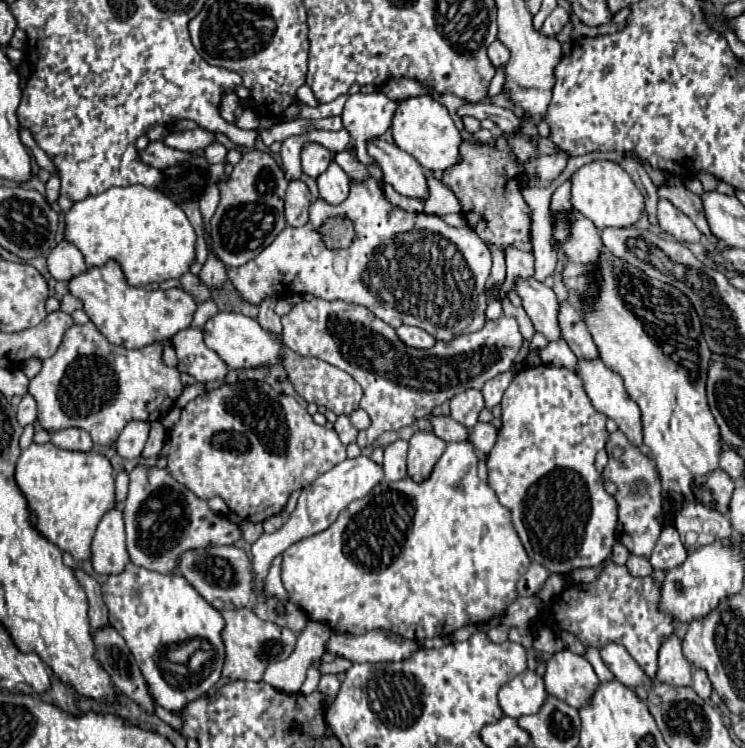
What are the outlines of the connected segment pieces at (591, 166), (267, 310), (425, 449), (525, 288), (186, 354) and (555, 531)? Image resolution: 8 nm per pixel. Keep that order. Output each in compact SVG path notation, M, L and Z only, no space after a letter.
M592 161L580 167L572 177L572 207L578 209L582 215L594 221L598 229L606 227L630 227L634 225L644 209L644 195L632 181L632 177L612 161Z
M266 297L262 303L260 303L260 313L258 313L258 323L262 329L266 329L268 333L276 335L278 341L282 341L282 323L280 323L280 317L274 313L274 305L276 305L276 299L274 297Z
M420 431L410 439L408 449L408 477L416 483L422 483L430 477L436 461L442 457L446 441L438 439L434 433Z
M534 277L516 279L512 285L512 291L522 299L522 307L532 319L536 331L550 341L560 339L560 327L556 319L558 299L554 291Z
M190 327L180 331L172 339L176 357L178 357L178 371L192 375L196 381L216 381L222 379L228 371L226 363L204 345L202 331L198 327Z
M552 365L518 371L500 407L502 429L486 461L488 485L512 513L528 557L556 575L602 565L616 543L618 513L594 467L594 457L608 439L608 417L594 409L574 371Z

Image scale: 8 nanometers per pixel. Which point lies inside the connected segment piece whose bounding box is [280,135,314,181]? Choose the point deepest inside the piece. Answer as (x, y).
(291, 148)

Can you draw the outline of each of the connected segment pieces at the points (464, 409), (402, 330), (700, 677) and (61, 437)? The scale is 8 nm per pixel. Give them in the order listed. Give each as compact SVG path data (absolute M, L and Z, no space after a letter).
M464 391L450 401L450 417L464 427L472 429L478 423L478 415L484 409L484 399L480 391Z
M402 325L402 327L396 329L396 333L398 333L398 337L400 337L406 345L410 345L410 347L430 349L430 347L434 347L434 343L436 343L436 339L434 339L430 333L426 333L424 329L420 329L420 327Z
M696 669L696 673L694 673L694 681L692 681L692 689L694 689L702 699L706 699L706 701L710 699L712 685L710 685L710 681L708 681L708 677L706 677L704 671Z
M66 429L66 431L52 433L52 443L68 451L84 451L84 453L92 451L92 439L82 429Z

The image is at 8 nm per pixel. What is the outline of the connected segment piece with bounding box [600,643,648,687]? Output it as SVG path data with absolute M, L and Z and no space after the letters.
M608 643L608 645L600 647L600 655L602 655L602 661L606 663L606 667L614 673L614 677L628 687L638 687L648 679L644 675L642 667L618 643Z

